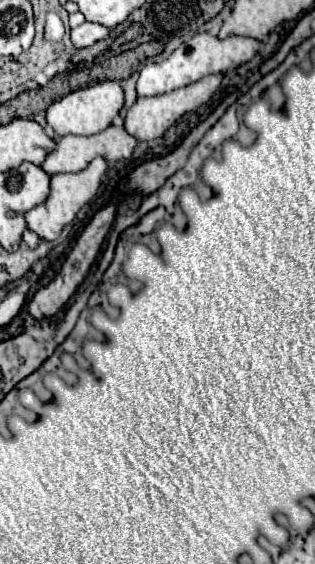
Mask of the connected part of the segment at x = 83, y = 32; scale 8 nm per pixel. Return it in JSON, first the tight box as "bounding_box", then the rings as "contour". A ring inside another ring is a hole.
{"bounding_box":[70,21,110,49],"contour":[[[86,21],[80,27],[76,27],[76,29],[70,31],[70,39],[72,39],[72,43],[74,43],[76,49],[82,49],[82,47],[90,47],[96,41],[108,37],[108,33],[110,33],[110,29],[106,29],[106,27],[98,25],[98,23],[88,23]]]}

